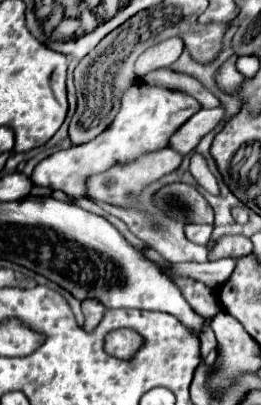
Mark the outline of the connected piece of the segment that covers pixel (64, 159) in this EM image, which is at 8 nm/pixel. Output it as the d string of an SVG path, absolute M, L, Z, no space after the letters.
M136 78L130 88L122 94L122 106L112 124L106 128L106 132L98 134L94 140L72 146L68 150L58 150L52 156L44 158L32 174L32 180L36 186L46 186L50 190L62 190L70 198L90 198L88 194L88 178L100 172L106 172L108 168L116 164L128 164L132 160L138 160L140 156L148 152L156 152L160 148L166 148L172 134L178 132L178 128L196 112L200 110L200 102L192 98L186 92L168 90L160 86L150 86Z

